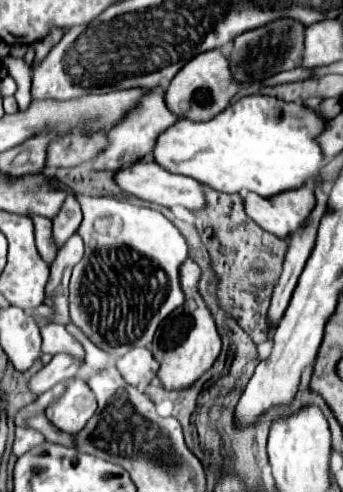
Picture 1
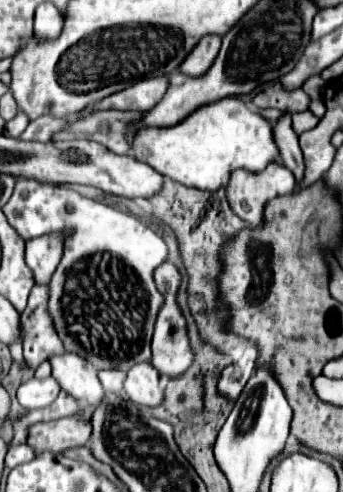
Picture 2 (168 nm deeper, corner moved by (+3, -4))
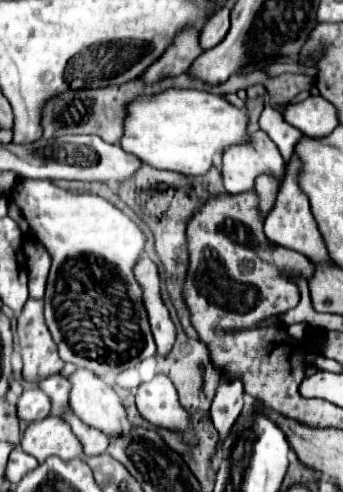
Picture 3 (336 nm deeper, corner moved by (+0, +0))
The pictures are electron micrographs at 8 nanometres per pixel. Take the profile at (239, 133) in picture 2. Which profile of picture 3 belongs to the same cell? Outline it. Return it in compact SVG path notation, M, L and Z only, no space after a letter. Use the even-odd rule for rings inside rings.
M165 90L165 94L153 98L133 98L125 106L125 112L121 148L153 168L181 172L185 176L205 174L217 150L223 154L231 144L245 142L249 134L247 114L231 106L223 96L205 90Z

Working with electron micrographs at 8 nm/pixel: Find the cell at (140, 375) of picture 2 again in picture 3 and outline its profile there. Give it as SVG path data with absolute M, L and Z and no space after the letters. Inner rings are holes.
M159 374L151 382L145 382L137 390L137 408L141 416L157 428L177 432L183 442L197 446L191 414L179 404L173 382Z

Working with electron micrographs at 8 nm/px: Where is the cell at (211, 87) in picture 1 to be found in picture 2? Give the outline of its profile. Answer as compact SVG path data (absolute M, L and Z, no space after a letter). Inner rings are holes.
M220 36L202 38L198 42L198 46L190 52L190 56L182 62L180 72L190 76L190 78L200 78L214 64L214 58L218 56L218 50L220 50Z

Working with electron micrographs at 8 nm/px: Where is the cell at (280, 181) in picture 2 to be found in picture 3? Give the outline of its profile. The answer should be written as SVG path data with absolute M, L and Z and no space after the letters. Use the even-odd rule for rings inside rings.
M251 130L249 142L229 146L223 154L223 186L229 194L253 190L253 182L259 174L283 174L283 158L275 142L263 130Z

